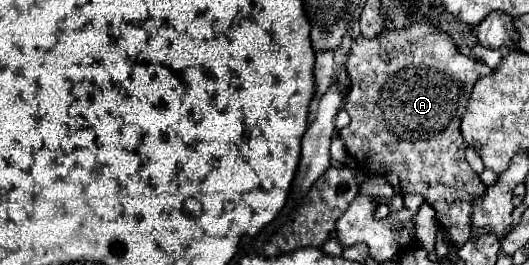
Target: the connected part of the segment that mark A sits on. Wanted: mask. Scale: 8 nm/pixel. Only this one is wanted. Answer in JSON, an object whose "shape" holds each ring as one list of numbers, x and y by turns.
{"shape":[[414,23,402,31,384,29,372,39,354,39,346,67,352,85,344,107,352,123,340,129,340,139,344,141,348,155,368,177,396,171,400,177,400,193,424,195,426,203,434,207,440,225,446,227,452,243,462,247,470,239,472,205,478,197,484,195,486,187,466,161,464,151,468,145,462,139,460,121,472,95,474,83,480,77,490,75,492,69,482,61,462,55,450,35,438,31,430,23]]}

